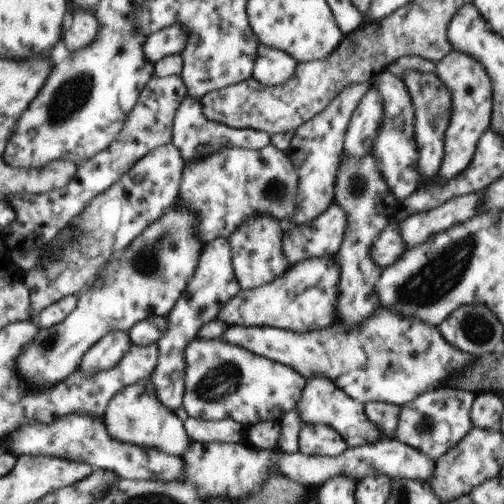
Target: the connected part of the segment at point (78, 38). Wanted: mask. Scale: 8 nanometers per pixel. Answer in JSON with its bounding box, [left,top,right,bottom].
[62,8,98,52]

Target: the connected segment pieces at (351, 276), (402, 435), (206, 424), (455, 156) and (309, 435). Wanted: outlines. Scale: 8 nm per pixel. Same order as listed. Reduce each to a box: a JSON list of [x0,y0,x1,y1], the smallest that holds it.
[[333,152,396,328],[394,387,476,461],[183,417,246,444],[435,49,493,183],[298,424,349,457]]

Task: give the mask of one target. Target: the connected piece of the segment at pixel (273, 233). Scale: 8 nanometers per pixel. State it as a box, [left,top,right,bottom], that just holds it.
[229,216,291,290]

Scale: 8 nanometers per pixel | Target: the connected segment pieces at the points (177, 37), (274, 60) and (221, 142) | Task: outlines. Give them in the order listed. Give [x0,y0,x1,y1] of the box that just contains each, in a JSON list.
[[144,24,188,62],[253,43,298,87],[171,96,271,162]]

